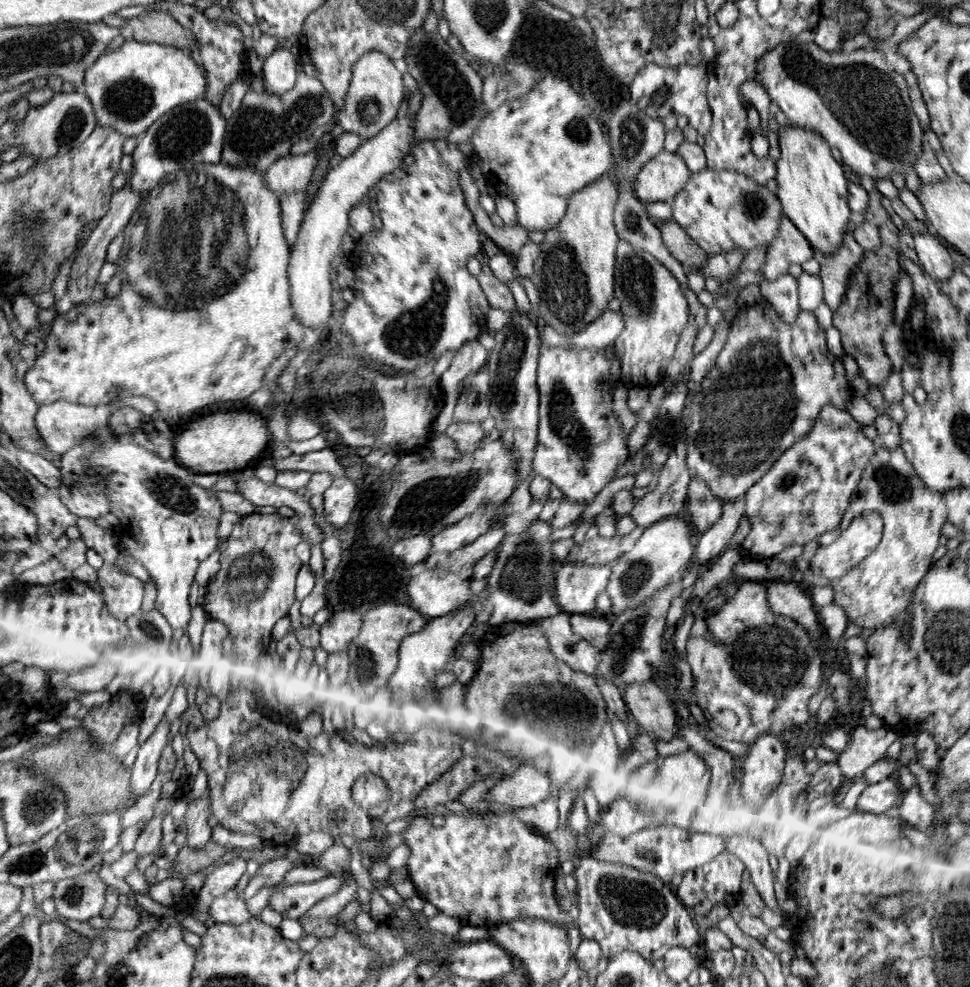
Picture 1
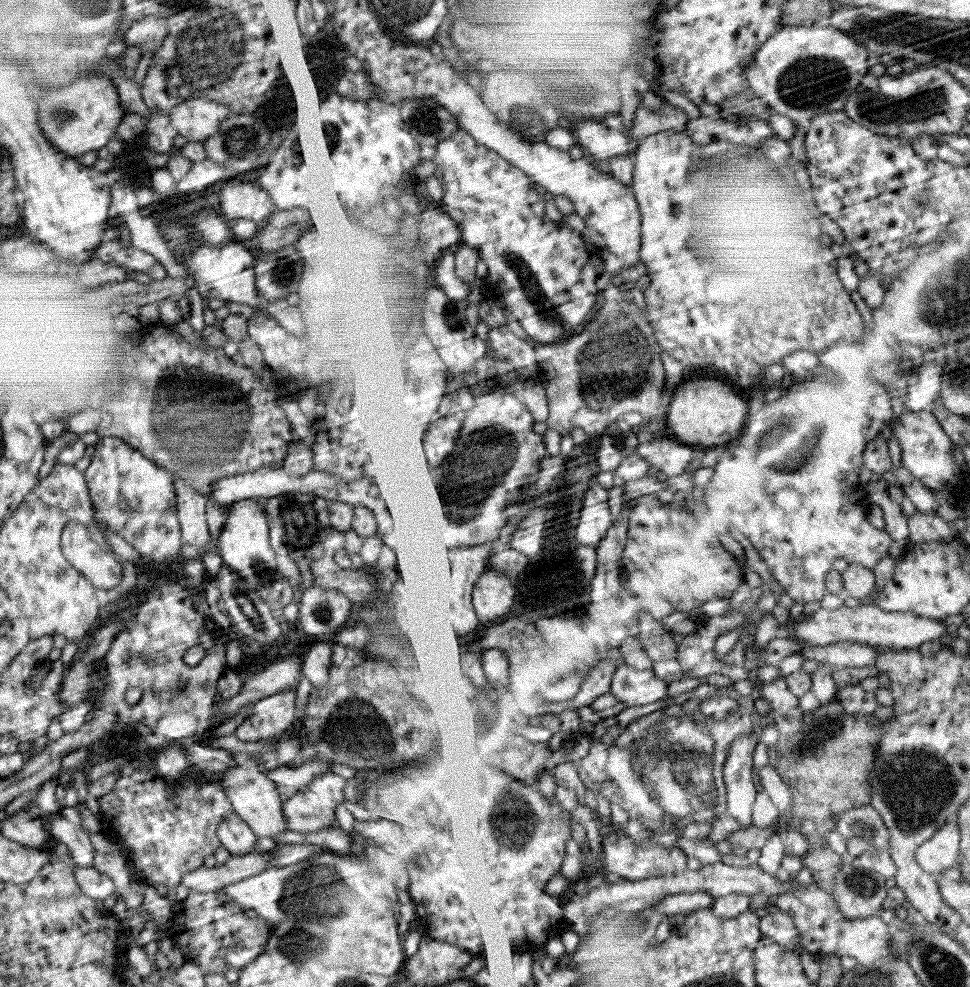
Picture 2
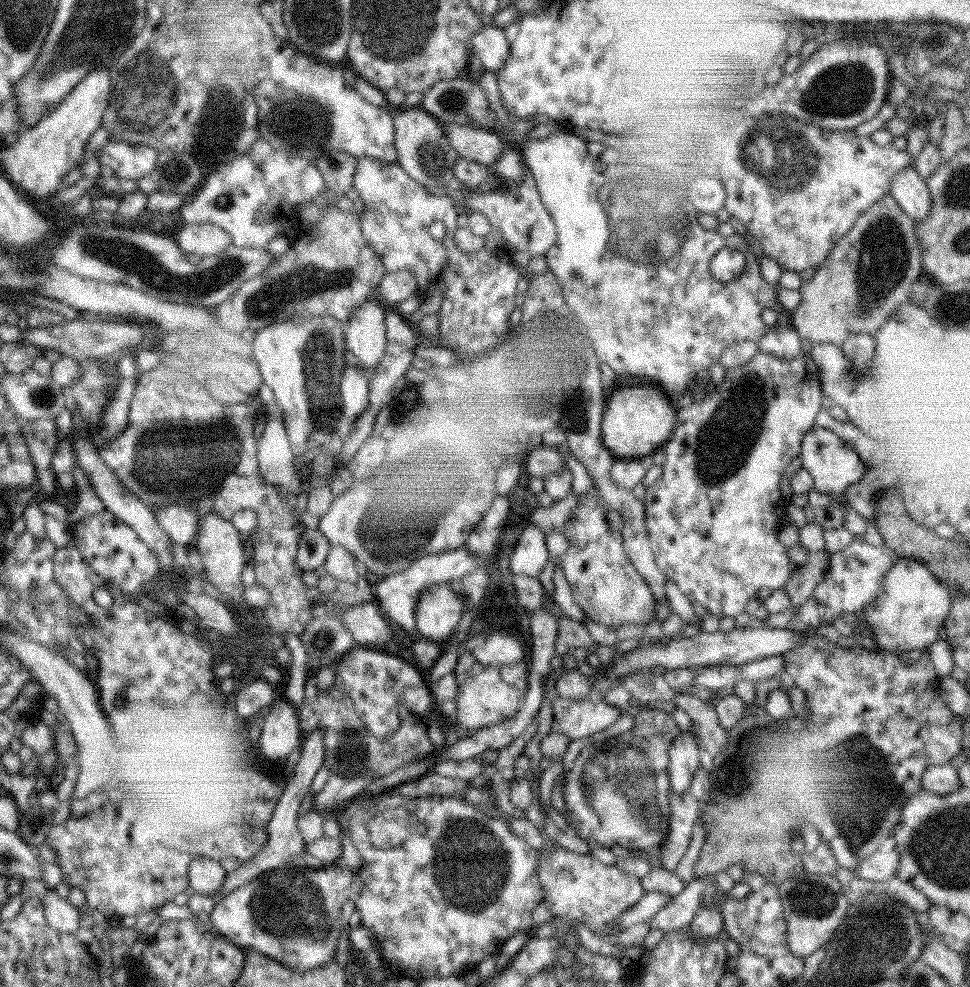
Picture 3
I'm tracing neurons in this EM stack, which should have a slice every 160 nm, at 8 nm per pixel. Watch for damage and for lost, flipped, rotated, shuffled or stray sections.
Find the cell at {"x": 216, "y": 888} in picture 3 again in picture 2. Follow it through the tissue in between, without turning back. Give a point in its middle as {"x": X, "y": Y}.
{"x": 238, "y": 836}

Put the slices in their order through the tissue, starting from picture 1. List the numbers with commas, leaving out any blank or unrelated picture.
1, 2, 3

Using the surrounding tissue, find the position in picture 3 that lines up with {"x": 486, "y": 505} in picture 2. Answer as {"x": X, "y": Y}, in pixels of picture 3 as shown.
{"x": 422, "y": 535}

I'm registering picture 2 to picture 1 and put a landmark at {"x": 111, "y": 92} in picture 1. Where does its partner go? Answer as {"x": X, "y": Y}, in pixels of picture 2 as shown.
{"x": 822, "y": 74}

